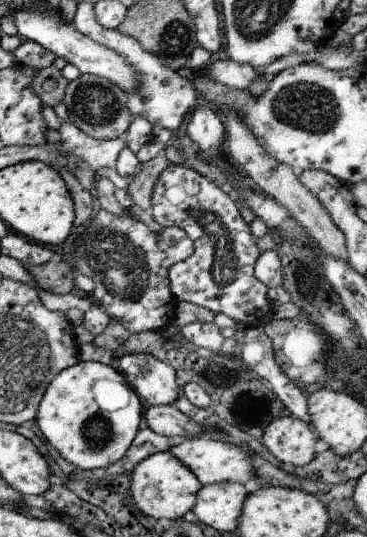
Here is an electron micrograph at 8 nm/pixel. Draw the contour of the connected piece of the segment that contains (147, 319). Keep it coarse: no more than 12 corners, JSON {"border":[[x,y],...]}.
{"border":[[100,209],[74,242],[96,304],[131,333],[174,320],[170,268],[194,253]]}

